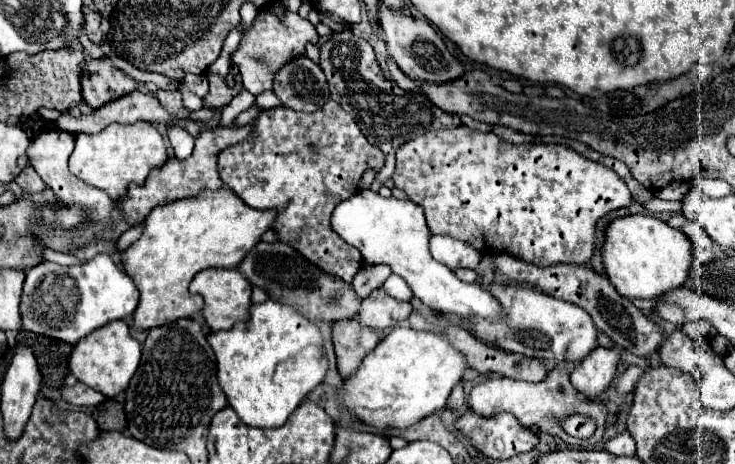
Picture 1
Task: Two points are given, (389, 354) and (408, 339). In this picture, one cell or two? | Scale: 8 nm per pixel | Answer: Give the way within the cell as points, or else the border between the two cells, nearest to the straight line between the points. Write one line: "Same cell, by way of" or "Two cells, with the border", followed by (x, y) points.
Same cell, by way of (399, 347)

